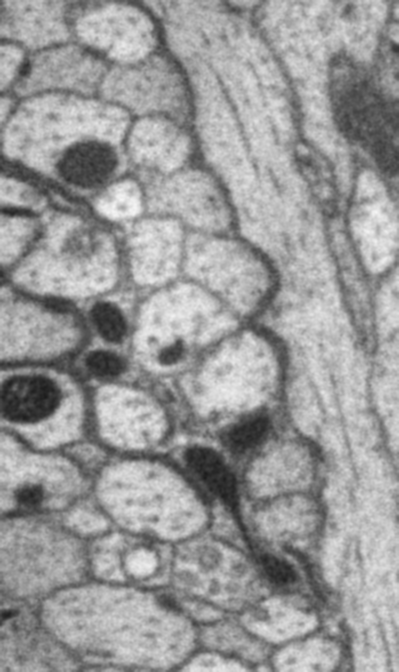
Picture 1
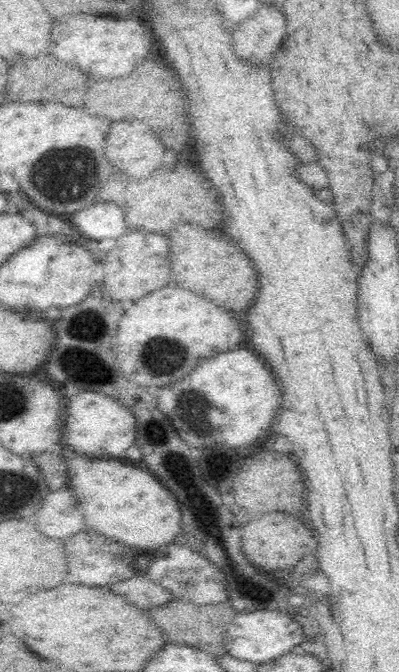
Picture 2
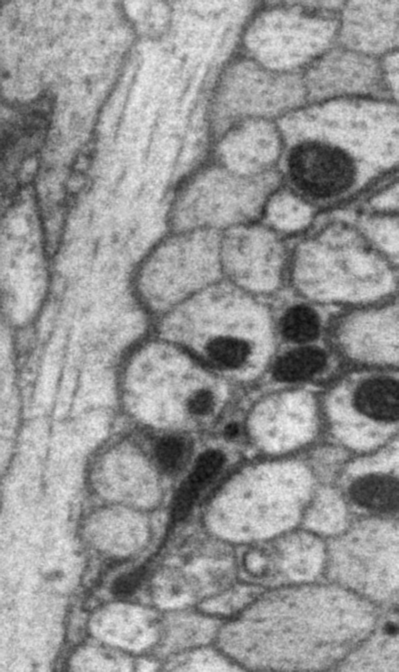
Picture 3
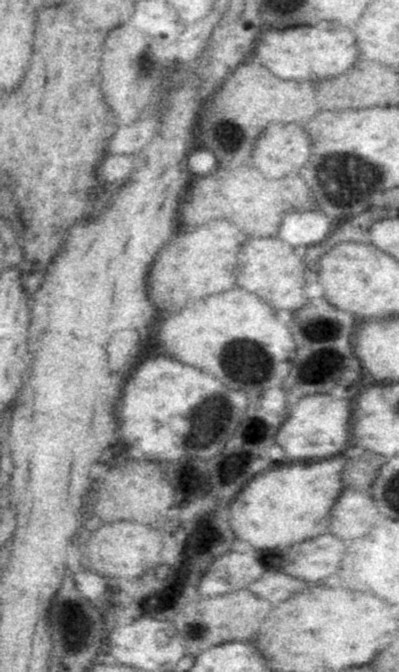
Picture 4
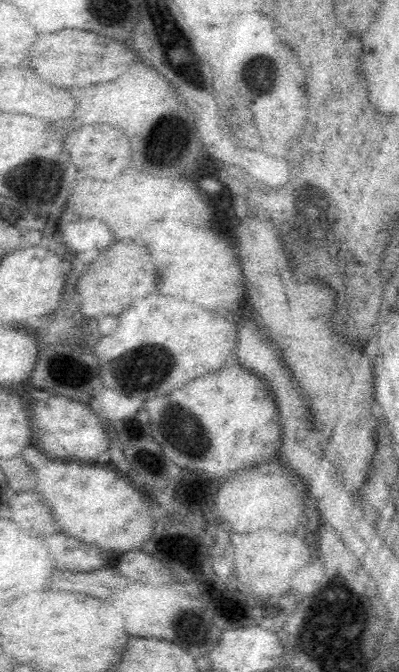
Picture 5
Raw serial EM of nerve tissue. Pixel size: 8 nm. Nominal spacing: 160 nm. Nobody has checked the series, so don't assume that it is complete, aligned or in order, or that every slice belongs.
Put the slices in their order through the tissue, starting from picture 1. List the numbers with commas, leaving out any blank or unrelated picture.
1, 3, 2, 4, 5

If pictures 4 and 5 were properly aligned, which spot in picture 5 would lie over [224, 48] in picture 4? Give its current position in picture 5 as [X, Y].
[174, 48]

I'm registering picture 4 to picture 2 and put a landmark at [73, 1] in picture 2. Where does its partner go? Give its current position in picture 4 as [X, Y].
[325, 1]

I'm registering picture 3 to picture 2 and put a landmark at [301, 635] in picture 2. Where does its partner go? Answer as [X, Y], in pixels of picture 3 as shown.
[97, 635]

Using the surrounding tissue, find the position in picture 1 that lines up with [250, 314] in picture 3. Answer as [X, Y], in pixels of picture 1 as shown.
[148, 314]

